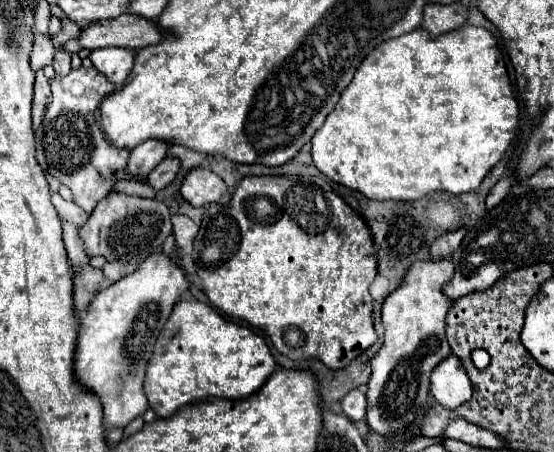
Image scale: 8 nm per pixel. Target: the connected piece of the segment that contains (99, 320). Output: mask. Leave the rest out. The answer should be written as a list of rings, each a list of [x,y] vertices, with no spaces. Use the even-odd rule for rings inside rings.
[[[159,252],[147,256],[133,274],[103,288],[91,300],[85,320],[81,316],[75,376],[101,398],[105,428],[125,428],[147,410],[143,378],[153,352],[153,340],[161,334],[173,306],[187,292],[189,280],[183,266],[173,254]]]

